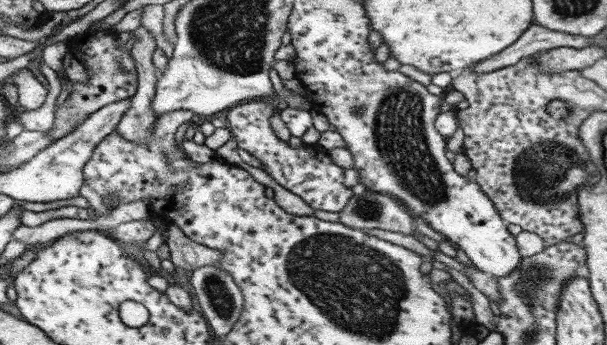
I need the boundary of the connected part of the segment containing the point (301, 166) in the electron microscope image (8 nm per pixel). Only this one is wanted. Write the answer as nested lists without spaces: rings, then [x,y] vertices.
[[[263,99],[244,101],[230,108],[226,119],[237,146],[260,160],[260,164],[265,167],[264,171],[272,176],[278,185],[304,199],[314,210],[339,213],[353,195],[352,189],[343,184],[343,170],[328,157],[328,150],[318,144],[303,144],[294,149],[289,142],[282,141],[270,125],[270,115],[277,112],[274,105]]]

